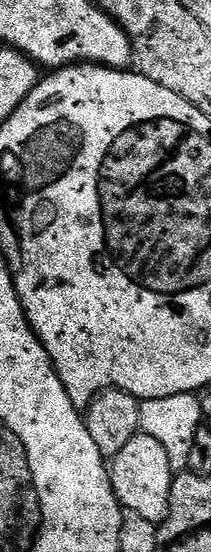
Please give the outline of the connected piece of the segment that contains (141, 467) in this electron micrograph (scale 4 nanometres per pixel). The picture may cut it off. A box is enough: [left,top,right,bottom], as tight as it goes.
[109,431,175,525]

